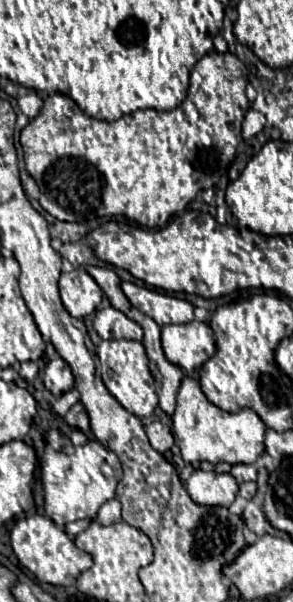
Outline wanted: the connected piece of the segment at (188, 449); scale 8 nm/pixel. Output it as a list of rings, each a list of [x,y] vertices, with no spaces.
[[[190,377],[182,379],[172,423],[174,423],[174,433],[178,437],[178,447],[182,451],[182,459],[186,463],[196,463],[196,461],[210,461],[214,465],[220,461],[226,461],[230,465],[256,463],[256,459],[266,451],[264,433],[268,427],[254,411],[242,409],[238,413],[226,413],[218,409],[206,399],[206,395],[200,389],[200,383]]]

